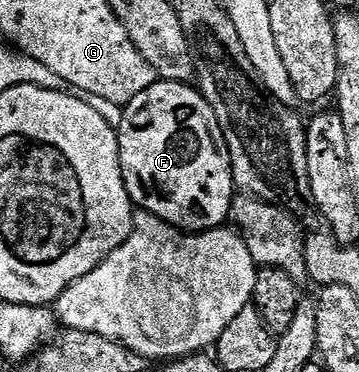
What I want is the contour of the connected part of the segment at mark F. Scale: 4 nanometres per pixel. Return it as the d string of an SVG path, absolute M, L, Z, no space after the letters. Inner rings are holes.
M158 81L150 89L138 93L134 101L130 101L124 107L122 125L118 128L120 137L120 164L122 165L122 177L126 181L128 196L133 204L141 211L148 211L154 217L166 221L171 227L177 227L179 231L199 233L202 231L215 231L223 228L229 222L232 213L232 201L234 198L234 184L232 182L232 162L228 156L228 146L224 140L222 129L218 125L218 117L214 117L214 109L205 101L203 95L195 86L187 83L169 83Z

